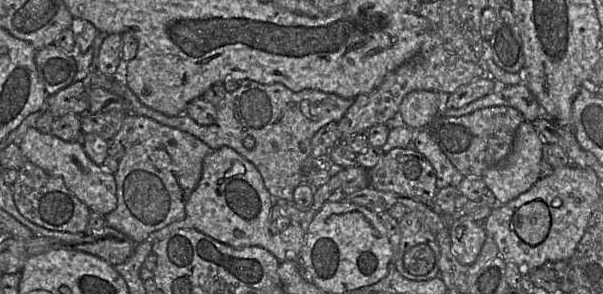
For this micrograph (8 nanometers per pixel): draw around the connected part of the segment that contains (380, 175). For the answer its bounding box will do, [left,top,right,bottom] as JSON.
[368,148,438,208]

